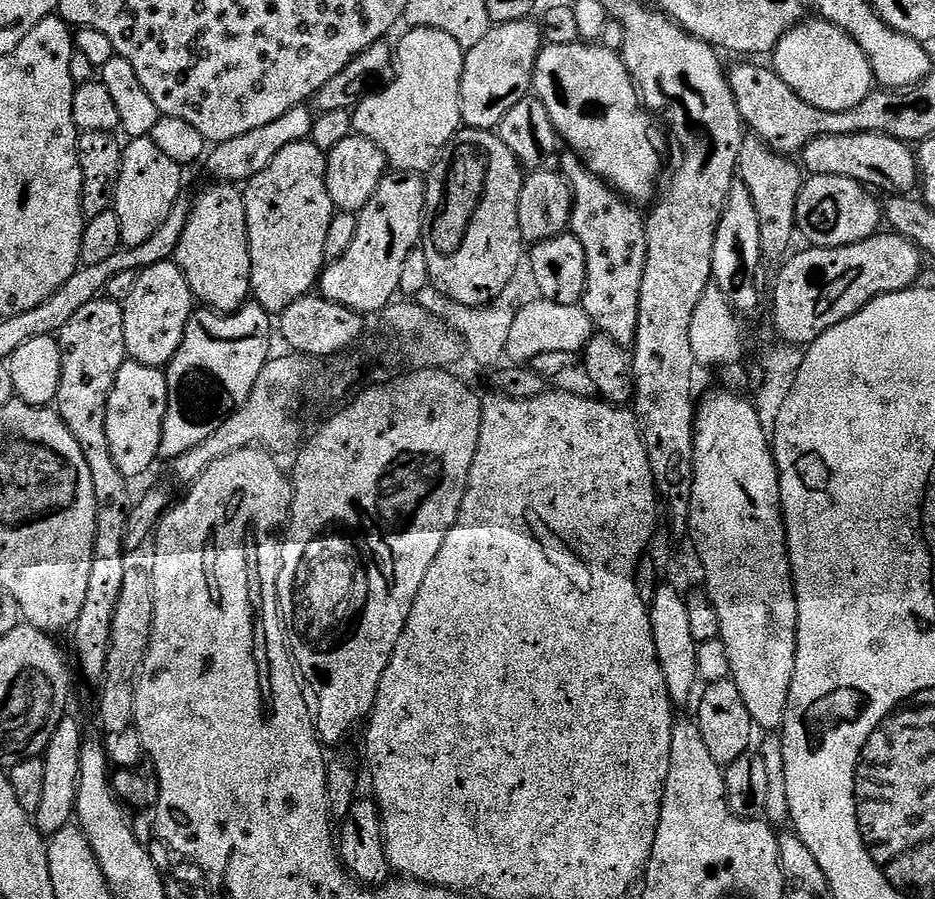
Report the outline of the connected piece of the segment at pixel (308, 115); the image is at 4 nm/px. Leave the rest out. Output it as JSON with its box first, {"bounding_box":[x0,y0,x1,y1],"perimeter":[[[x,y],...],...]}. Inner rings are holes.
{"bounding_box":[206,103,313,186],"perimeter":[[[302,103],[286,110],[282,118],[274,118],[274,122],[266,126],[258,126],[258,130],[250,130],[250,134],[238,134],[238,138],[230,138],[226,142],[215,145],[206,156],[209,174],[217,176],[220,179],[217,181],[228,186],[247,185],[249,180],[262,174],[262,170],[266,170],[266,166],[270,166],[270,162],[274,162],[274,158],[278,158],[278,154],[282,154],[286,146],[309,139],[312,134],[313,119],[313,109],[307,103]]]}

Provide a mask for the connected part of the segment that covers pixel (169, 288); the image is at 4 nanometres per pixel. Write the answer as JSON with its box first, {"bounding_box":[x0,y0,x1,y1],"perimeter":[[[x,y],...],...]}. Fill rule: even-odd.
{"bounding_box":[122,260,194,369],"perimeter":[[[172,260],[145,268],[137,275],[134,290],[128,292],[122,307],[128,356],[139,364],[163,369],[174,358],[178,346],[182,346],[188,319],[194,311],[194,297],[182,270]]]}

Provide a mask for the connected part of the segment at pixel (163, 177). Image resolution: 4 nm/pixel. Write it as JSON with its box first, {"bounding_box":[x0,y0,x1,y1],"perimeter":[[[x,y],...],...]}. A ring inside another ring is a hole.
{"bounding_box":[114,138,184,248],"perimeter":[[[132,138],[123,145],[124,157],[120,167],[120,177],[116,183],[114,211],[118,226],[122,226],[121,245],[137,248],[166,222],[170,210],[181,199],[180,187],[184,184],[181,165],[175,164],[150,138]]]}

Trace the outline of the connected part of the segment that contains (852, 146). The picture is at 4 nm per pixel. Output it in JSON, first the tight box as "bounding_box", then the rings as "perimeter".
{"bounding_box":[802,132,918,194],"perimeter":[[[861,132],[850,136],[823,136],[805,146],[802,159],[803,171],[808,176],[850,178],[869,190],[881,188],[884,194],[912,194],[918,188],[916,152],[889,136]]]}

